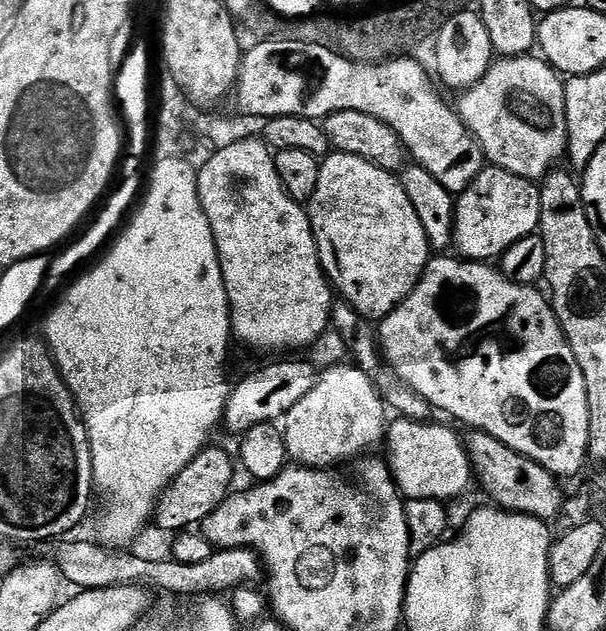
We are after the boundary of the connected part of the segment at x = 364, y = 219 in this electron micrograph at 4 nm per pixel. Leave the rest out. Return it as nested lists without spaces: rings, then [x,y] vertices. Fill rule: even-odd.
[[[334,151],[321,160],[308,214],[322,272],[331,288],[342,294],[339,295],[341,302],[356,309],[356,313],[365,319],[381,321],[392,314],[413,293],[432,258],[424,225],[420,225],[416,209],[412,209],[412,201],[408,201],[408,193],[404,193],[401,178],[395,172],[385,171],[355,155]]]

